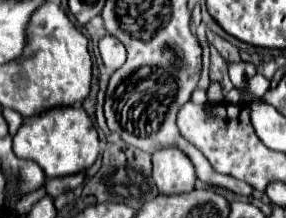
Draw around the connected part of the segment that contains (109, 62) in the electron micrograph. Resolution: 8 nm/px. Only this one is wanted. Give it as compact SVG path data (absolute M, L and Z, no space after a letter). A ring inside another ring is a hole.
M106 35L106 37L100 39L100 55L102 55L104 67L108 69L108 73L116 71L126 61L126 49L124 49L124 45L118 39L110 37L110 35Z

